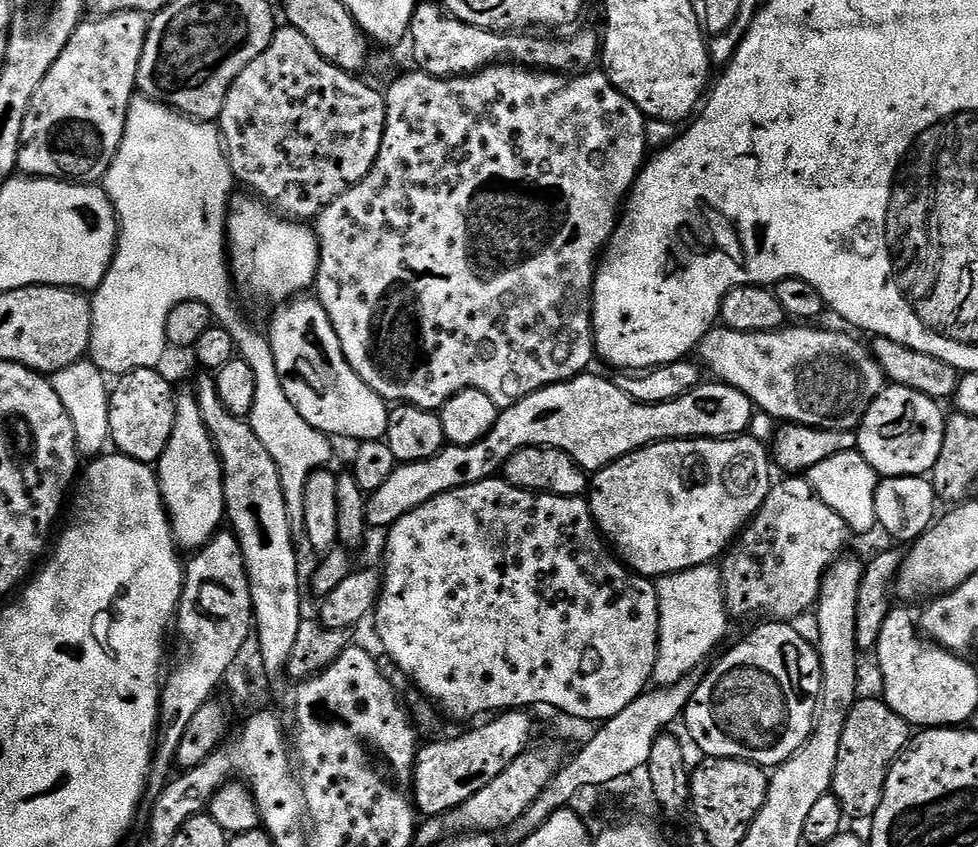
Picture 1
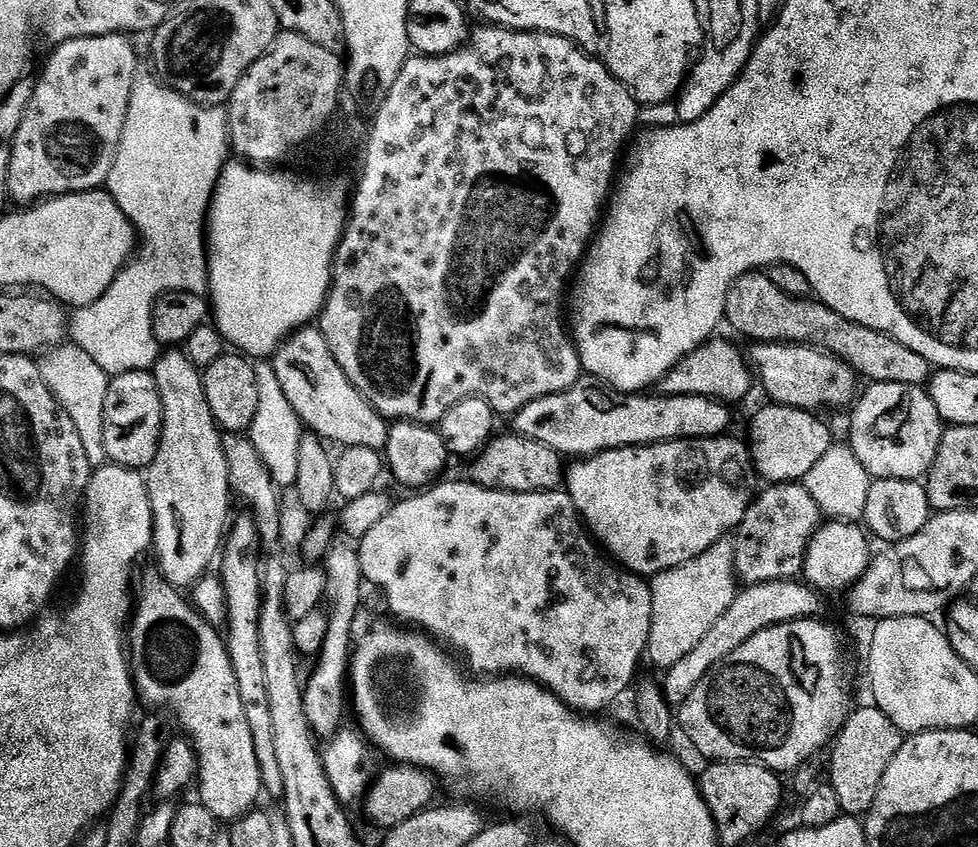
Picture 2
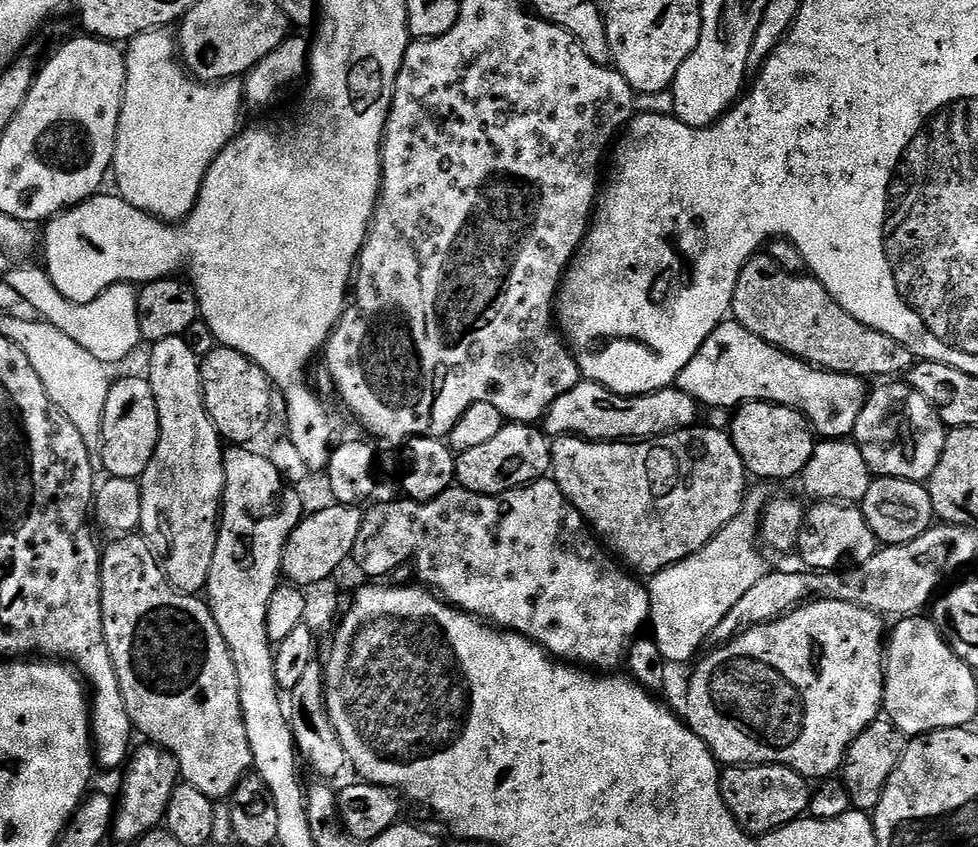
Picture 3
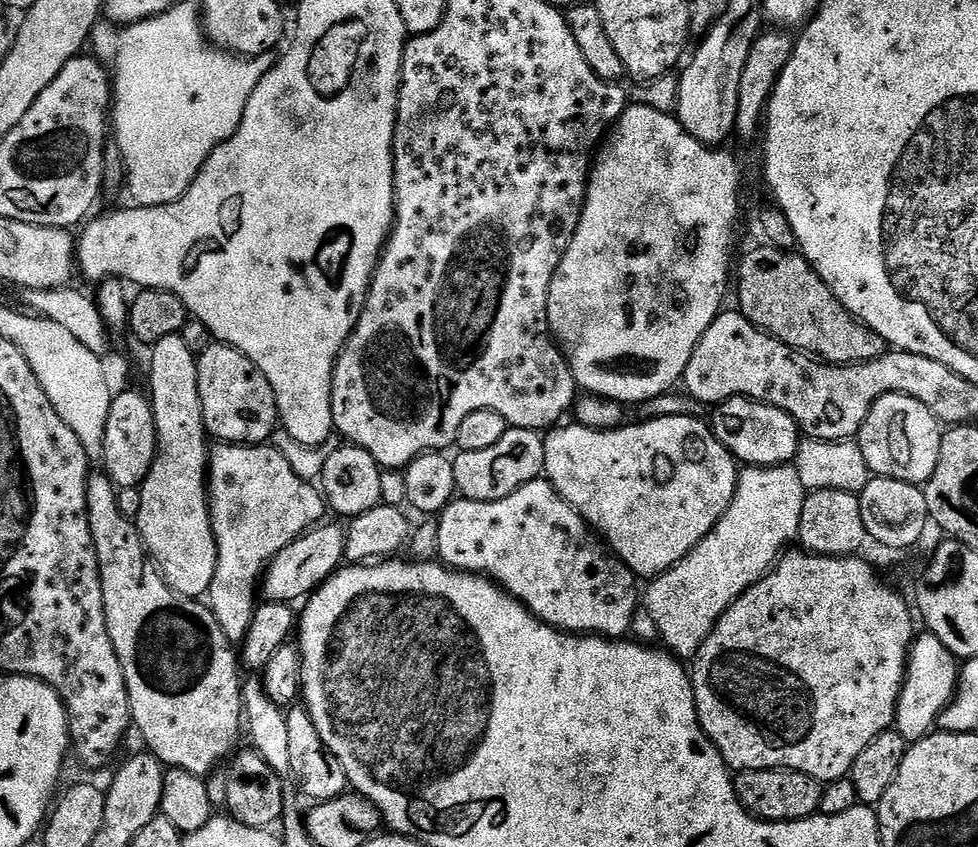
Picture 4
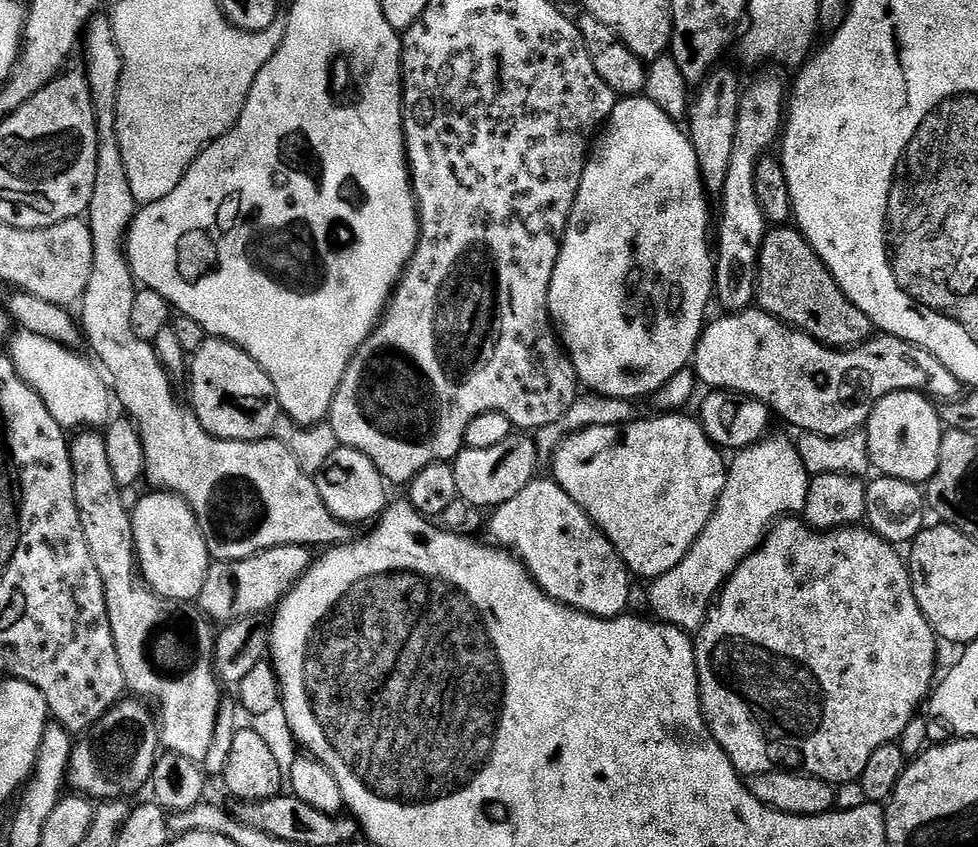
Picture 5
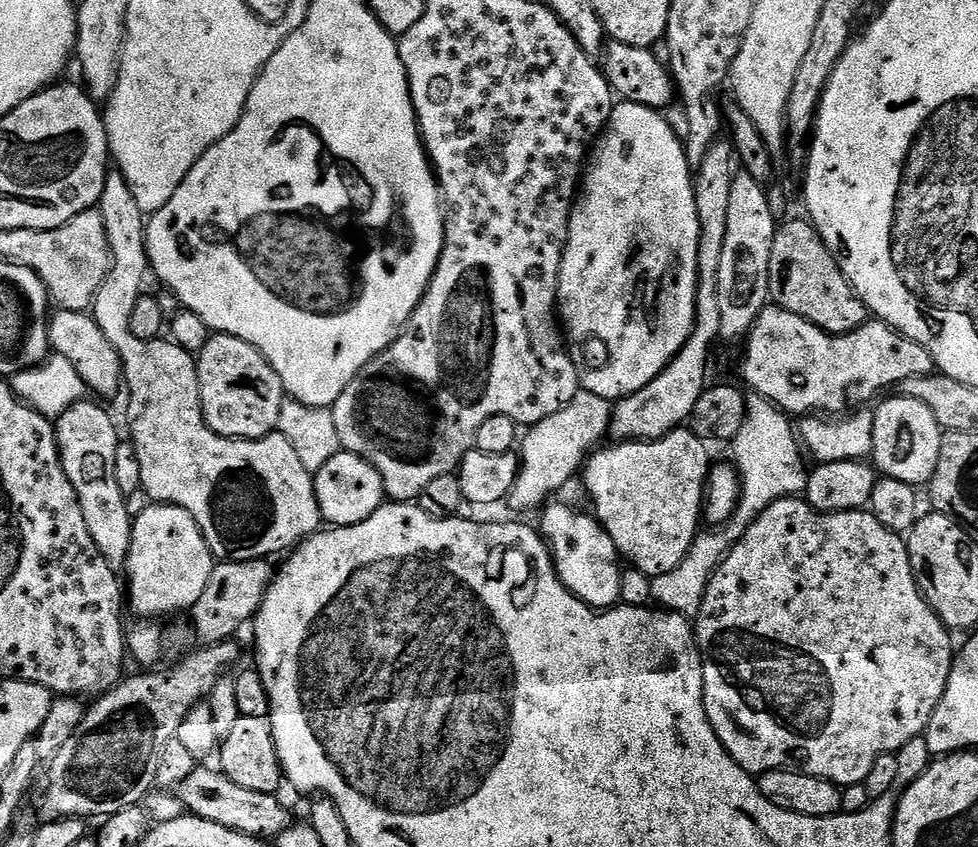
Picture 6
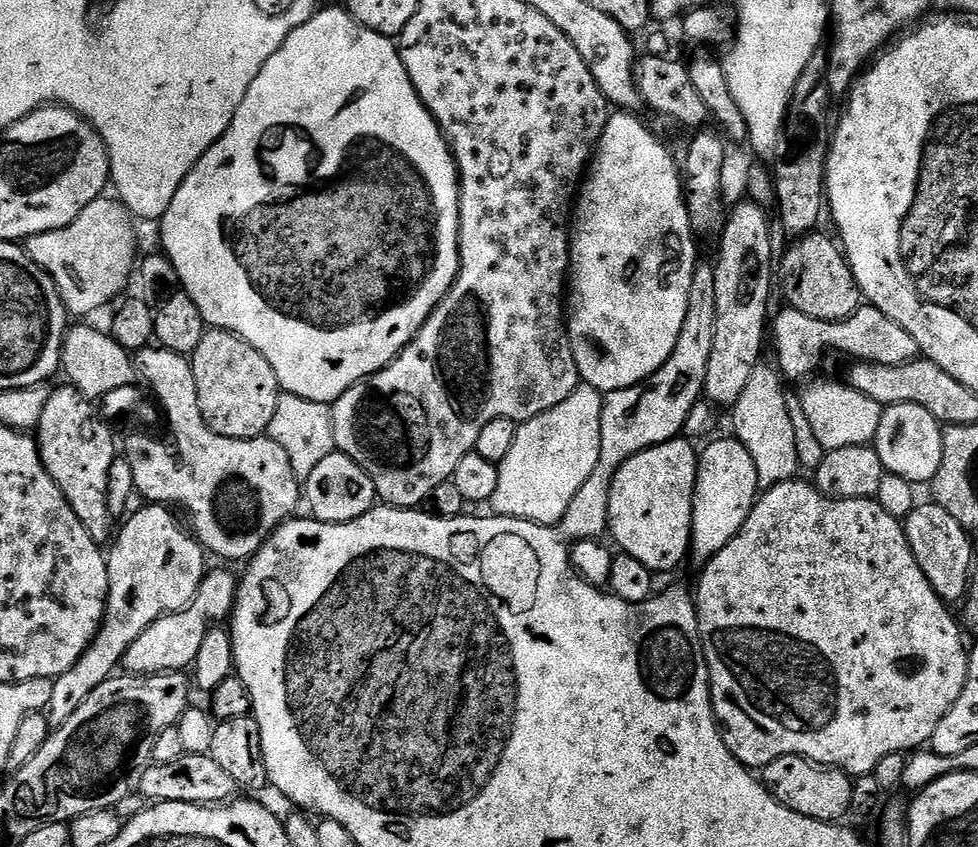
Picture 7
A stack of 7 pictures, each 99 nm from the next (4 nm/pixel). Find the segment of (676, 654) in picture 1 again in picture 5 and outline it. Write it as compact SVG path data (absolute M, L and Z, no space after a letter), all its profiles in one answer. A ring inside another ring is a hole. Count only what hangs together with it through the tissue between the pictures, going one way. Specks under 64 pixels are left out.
M769 434L756 444L739 449L733 456L736 457L733 460L731 457L728 464L726 486L702 534L698 534L686 558L682 558L674 570L647 585L651 615L689 634L699 632L724 583L736 573L741 562L760 547L772 525L781 518L803 513L806 506L810 477L791 435Z

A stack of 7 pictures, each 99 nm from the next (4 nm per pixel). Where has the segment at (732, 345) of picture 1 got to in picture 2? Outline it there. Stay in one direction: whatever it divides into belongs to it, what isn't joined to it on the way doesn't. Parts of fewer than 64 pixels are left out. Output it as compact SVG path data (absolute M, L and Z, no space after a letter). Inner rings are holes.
M756 342L751 347L750 364L758 377L759 387L761 384L768 391L769 401L819 413L820 408L847 409L857 399L858 377L855 370L829 352L822 352L806 344Z

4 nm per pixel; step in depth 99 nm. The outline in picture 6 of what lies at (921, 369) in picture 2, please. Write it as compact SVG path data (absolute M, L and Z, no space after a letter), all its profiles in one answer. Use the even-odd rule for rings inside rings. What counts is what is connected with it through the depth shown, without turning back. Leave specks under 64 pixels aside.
M788 218L777 227L770 246L770 270L768 271L768 295L771 303L782 310L790 310L790 314L798 314L798 318L806 318L822 331L831 336L841 336L847 332L858 330L868 319L868 307L861 302L858 294L850 286L846 274L838 266L834 254L826 246L826 242L816 232L816 227L807 219L792 220Z

